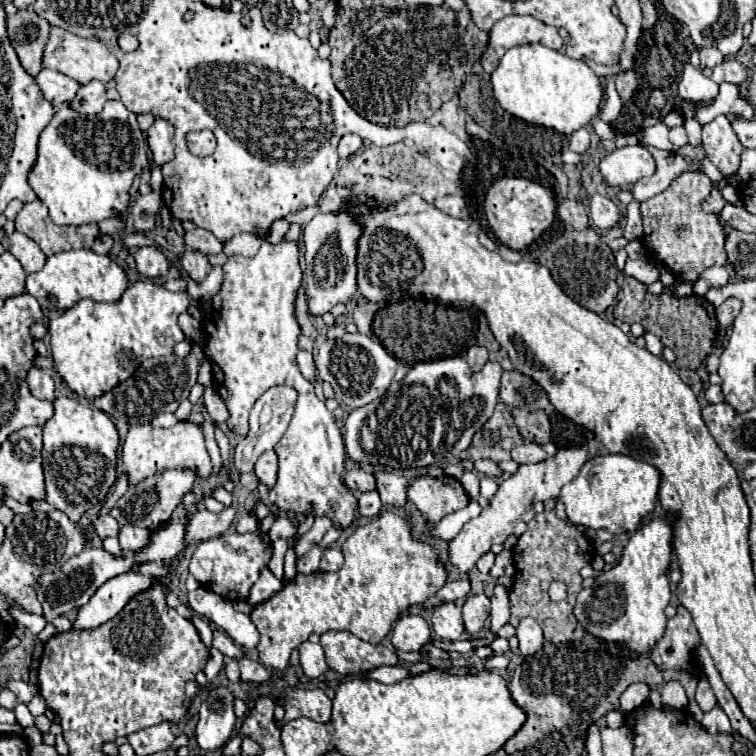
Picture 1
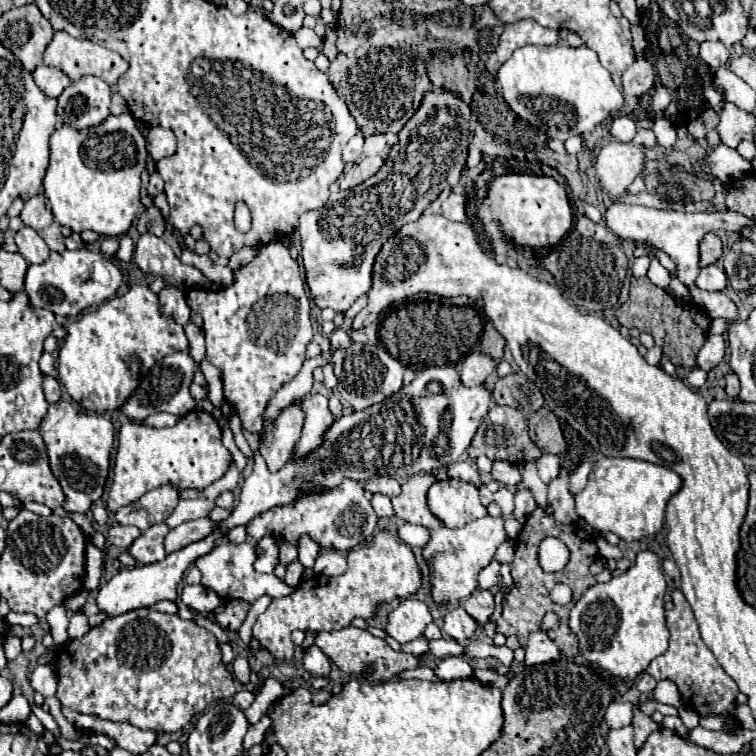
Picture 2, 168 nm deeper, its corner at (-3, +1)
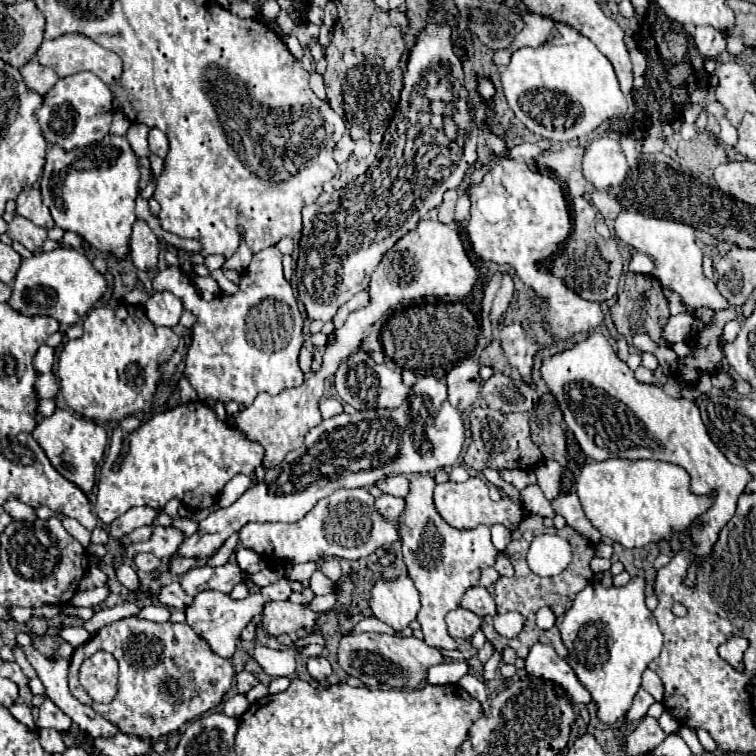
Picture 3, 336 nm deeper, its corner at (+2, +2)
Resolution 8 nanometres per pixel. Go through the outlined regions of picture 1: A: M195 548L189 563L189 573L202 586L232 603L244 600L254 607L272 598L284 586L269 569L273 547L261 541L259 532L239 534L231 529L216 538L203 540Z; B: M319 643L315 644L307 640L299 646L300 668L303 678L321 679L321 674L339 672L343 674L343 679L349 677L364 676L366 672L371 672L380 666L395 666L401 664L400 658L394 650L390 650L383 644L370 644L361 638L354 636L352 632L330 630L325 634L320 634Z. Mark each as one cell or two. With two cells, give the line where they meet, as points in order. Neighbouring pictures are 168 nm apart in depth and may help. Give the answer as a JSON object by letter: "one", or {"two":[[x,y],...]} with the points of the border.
{"A":{"two":[[267,565],[260,569],[259,577],[251,587],[245,598],[246,600]]},"B":{"two":[[318,643],[322,648],[330,671]]}}

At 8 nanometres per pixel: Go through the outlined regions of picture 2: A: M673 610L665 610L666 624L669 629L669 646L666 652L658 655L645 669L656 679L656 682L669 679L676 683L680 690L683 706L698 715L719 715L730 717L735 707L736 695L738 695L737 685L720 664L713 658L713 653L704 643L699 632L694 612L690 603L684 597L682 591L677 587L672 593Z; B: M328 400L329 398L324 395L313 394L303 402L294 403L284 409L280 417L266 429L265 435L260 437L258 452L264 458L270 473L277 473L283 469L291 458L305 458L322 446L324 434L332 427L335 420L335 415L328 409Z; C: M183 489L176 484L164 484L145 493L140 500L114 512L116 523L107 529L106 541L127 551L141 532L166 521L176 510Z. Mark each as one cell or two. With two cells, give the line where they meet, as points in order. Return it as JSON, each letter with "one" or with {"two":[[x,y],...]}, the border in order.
{"A":"one","B":{"two":[[301,402],[300,408],[304,415],[303,424],[299,437],[291,450],[291,457]]},"C":{"two":[[116,522],[136,526],[141,531]]}}

